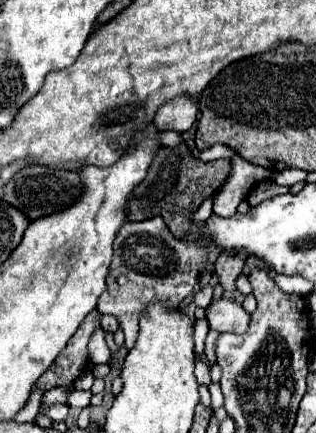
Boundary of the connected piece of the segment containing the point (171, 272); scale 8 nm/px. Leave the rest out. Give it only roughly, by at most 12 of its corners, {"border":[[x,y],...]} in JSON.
{"border":[[162,217],[114,239],[96,309],[132,349],[144,307],[178,309],[208,261],[204,239],[176,239]]}

